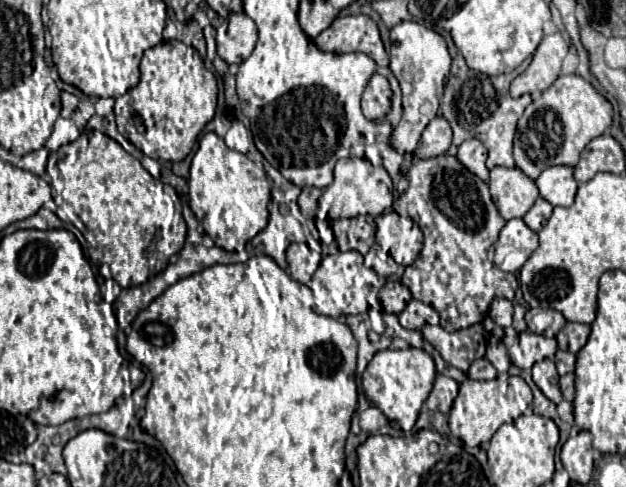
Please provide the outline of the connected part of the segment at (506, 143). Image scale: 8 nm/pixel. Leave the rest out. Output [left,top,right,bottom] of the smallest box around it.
[442,54,532,170]

